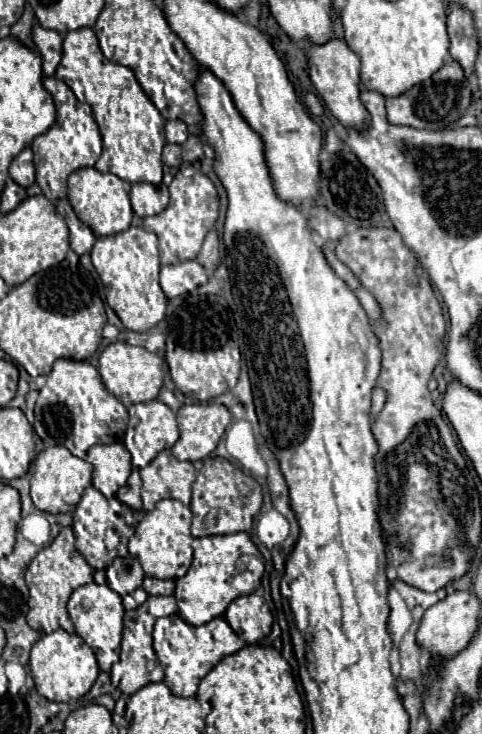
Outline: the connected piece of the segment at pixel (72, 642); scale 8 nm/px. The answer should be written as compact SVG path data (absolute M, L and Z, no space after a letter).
M56 629L54 633L40 637L32 645L30 671L34 675L38 693L48 701L76 701L84 697L100 673L94 651L84 643L82 637L70 635L64 629Z

